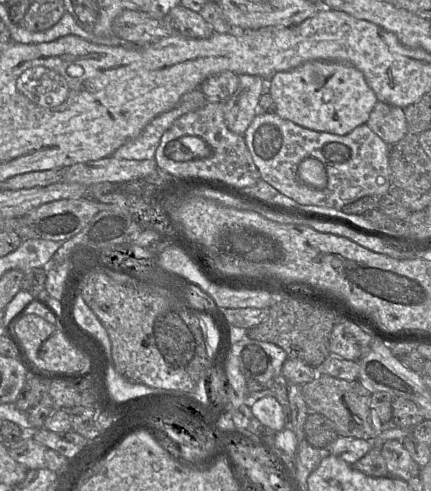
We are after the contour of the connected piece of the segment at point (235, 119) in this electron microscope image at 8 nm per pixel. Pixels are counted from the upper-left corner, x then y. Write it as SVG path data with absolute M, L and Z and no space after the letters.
M239 75L236 92L224 102L225 123L230 131L244 136L258 113L258 101L266 91L268 80L260 76Z

